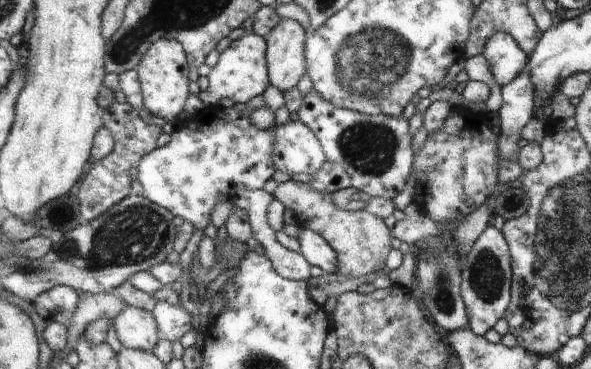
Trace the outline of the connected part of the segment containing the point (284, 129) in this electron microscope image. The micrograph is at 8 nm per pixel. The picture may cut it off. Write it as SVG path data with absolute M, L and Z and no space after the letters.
M287 121L275 127L275 169L287 175L315 175L327 161L319 135L305 121Z

